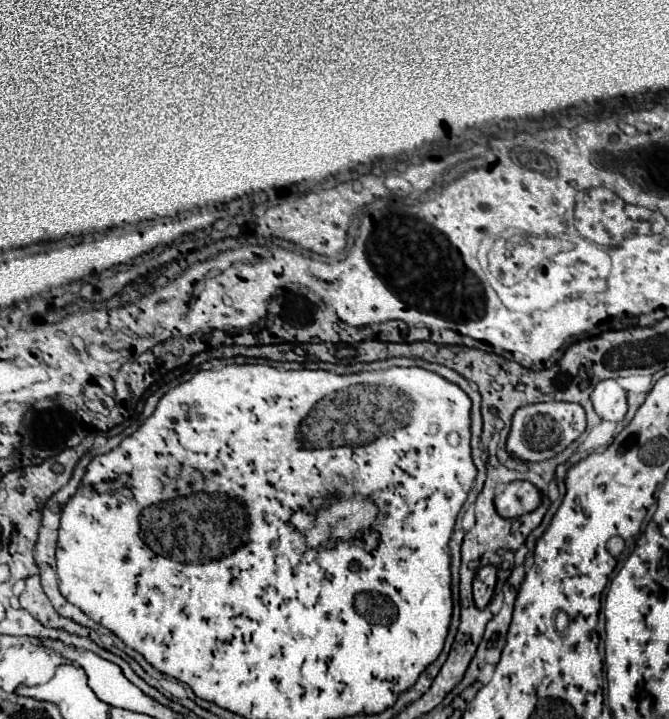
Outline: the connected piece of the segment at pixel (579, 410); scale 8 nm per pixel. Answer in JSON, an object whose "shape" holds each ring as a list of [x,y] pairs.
{"shape":[[[548,401],[548,403],[532,403],[520,407],[514,413],[512,429],[508,435],[506,449],[520,457],[522,461],[546,461],[562,453],[570,443],[574,443],[586,429],[586,411],[578,403],[562,403],[562,401]]]}

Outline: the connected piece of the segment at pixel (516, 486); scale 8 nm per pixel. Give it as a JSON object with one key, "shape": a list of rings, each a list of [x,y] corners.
{"shape":[[[530,481],[508,483],[506,489],[496,495],[496,511],[502,517],[522,517],[542,503],[542,491]]]}

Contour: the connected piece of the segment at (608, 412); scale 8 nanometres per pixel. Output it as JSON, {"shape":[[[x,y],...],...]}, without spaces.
{"shape":[[[606,379],[594,389],[592,403],[602,419],[618,423],[628,411],[628,391],[618,381]]]}

